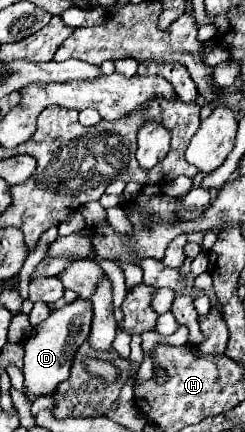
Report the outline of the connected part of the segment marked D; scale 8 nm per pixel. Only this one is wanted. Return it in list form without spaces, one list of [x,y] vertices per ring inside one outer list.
[[[77,298],[69,304],[65,304],[59,310],[53,310],[43,324],[37,324],[31,328],[31,332],[25,338],[25,360],[23,360],[23,394],[27,400],[35,400],[39,396],[53,396],[57,386],[65,380],[69,380],[69,372],[75,360],[77,350],[87,340],[91,332],[91,320],[93,320],[93,308],[89,300]]]

